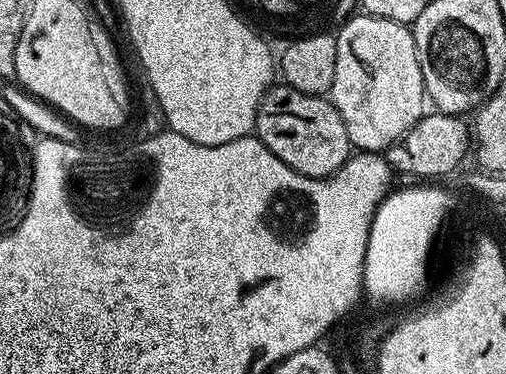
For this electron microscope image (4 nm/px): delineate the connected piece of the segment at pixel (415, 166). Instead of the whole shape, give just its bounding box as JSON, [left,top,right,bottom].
[387,110,471,176]

